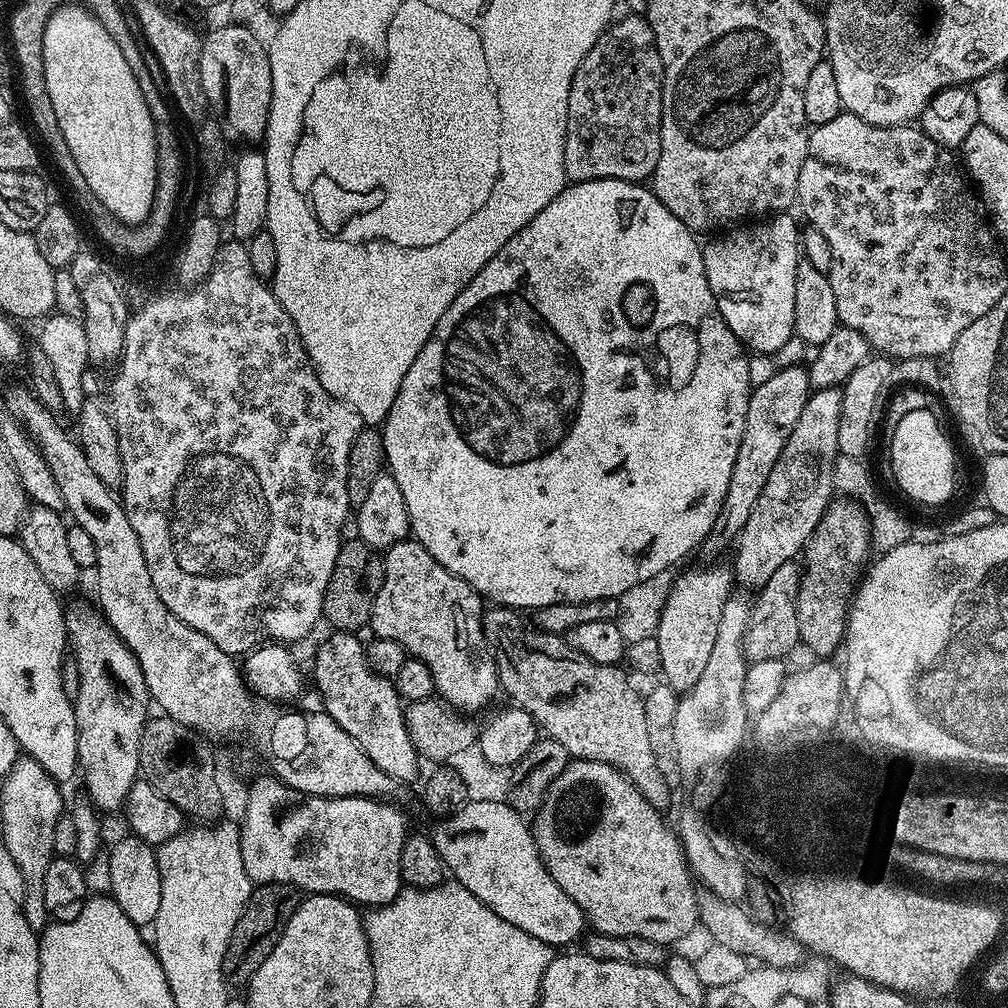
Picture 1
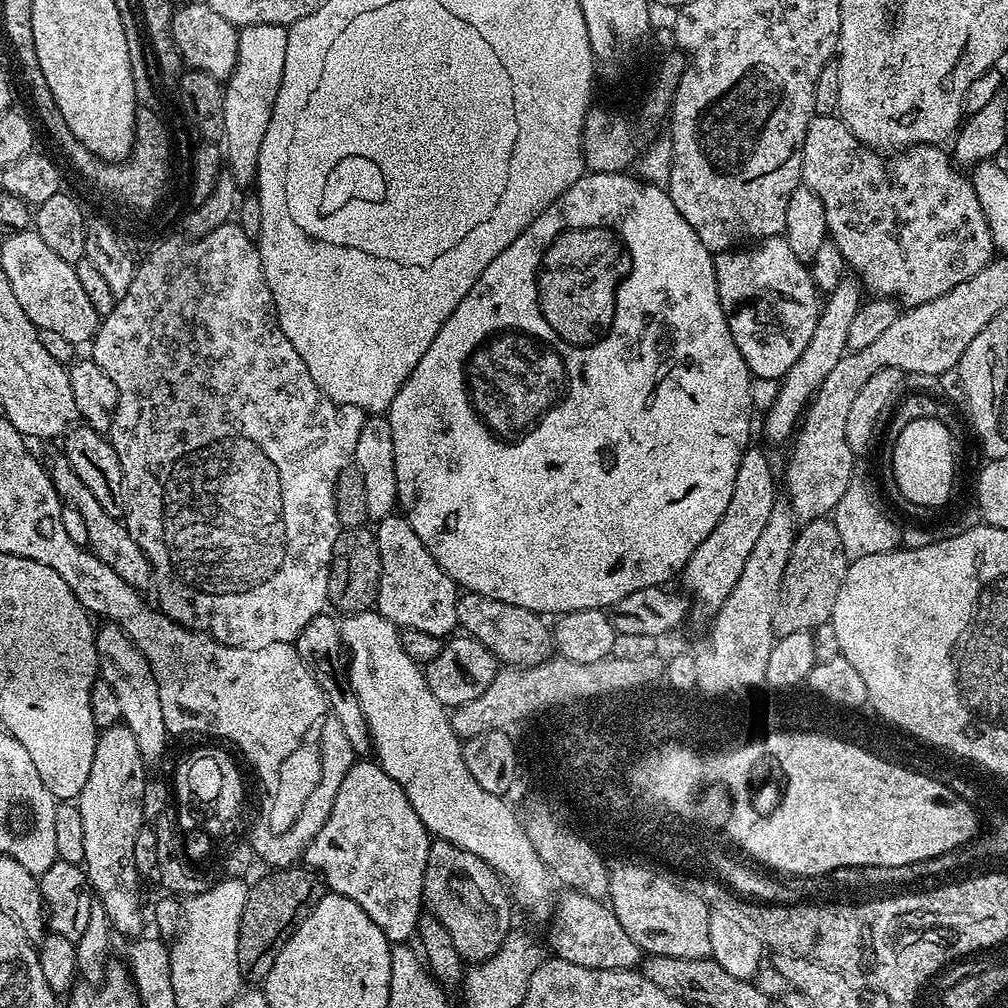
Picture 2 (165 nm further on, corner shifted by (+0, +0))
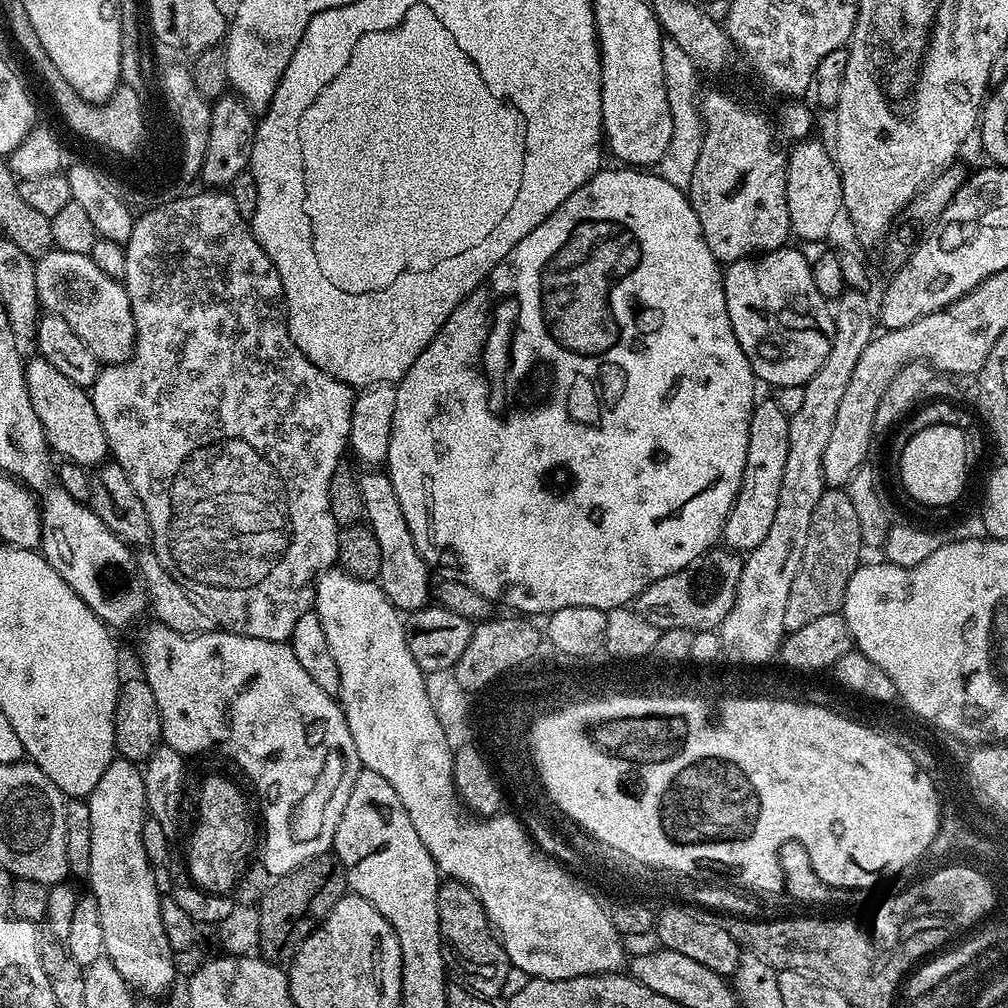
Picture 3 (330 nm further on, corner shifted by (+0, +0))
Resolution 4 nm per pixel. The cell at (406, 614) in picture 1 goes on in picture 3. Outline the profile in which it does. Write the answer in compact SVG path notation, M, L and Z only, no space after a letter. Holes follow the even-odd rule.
M368 470L360 476L360 489L364 503L364 520L371 528L378 546L382 546L382 570L378 583L386 598L401 613L411 614L429 603L434 592L433 573L428 563L418 554L414 534L406 526L406 514L402 514L402 505L398 503L398 494L394 494L394 482L390 482L387 471Z

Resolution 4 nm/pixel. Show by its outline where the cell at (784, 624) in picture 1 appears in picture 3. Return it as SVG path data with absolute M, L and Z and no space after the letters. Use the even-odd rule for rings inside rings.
M840 486L825 487L818 506L814 506L810 534L806 534L806 550L802 550L802 562L798 574L794 574L790 598L786 598L785 633L802 630L802 626L814 622L814 618L837 614L843 609L846 586L862 563L862 545L857 513L847 491Z

